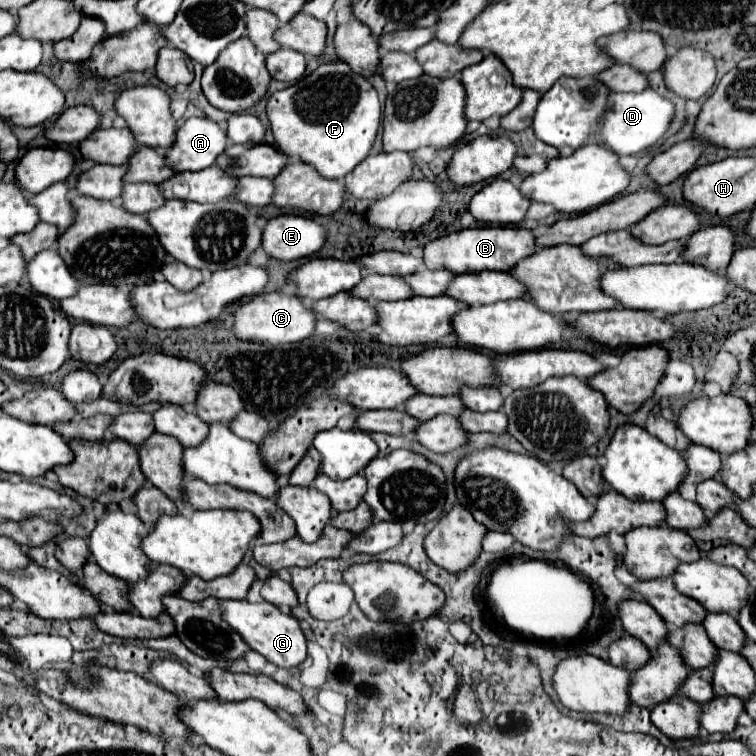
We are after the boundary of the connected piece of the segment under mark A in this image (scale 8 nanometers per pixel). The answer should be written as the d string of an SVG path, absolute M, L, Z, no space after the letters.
M189 118L177 130L177 140L167 154L167 164L175 172L203 170L203 168L209 168L211 164L215 164L215 160L221 156L221 152L227 150L229 144L231 144L231 140L227 140L225 126L221 126L209 118Z

